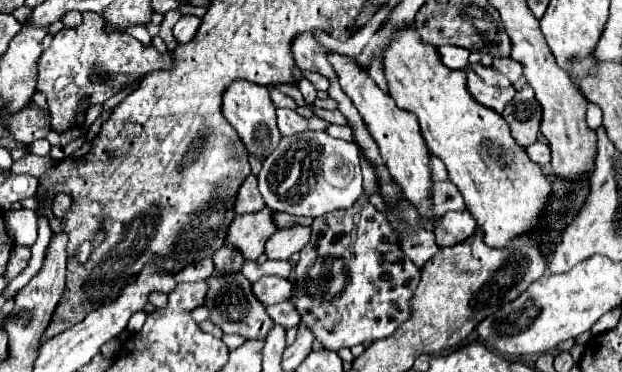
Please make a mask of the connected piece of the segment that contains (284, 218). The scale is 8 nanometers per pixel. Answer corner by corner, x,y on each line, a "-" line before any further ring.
274,213
274,223
278,229
286,229
292,225
312,225
310,217
294,217
288,213

